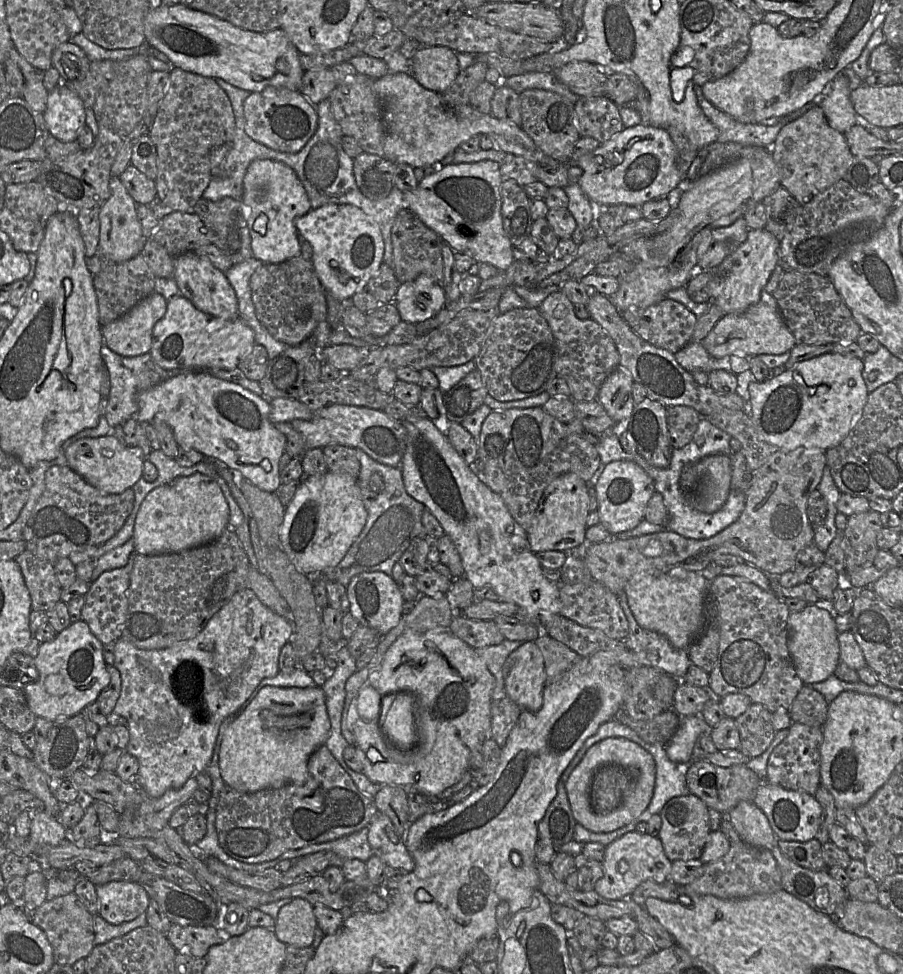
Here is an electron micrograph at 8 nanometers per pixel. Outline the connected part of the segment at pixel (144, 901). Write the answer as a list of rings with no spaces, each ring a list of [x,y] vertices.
[[[112,881],[96,886],[98,915],[113,925],[130,922],[144,914],[150,897],[137,882]]]

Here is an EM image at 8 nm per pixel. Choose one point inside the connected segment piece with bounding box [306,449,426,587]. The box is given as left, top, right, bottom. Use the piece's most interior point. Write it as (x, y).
(394, 518)

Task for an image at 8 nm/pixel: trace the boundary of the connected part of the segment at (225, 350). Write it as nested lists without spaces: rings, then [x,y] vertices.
[[[181,294],[167,301],[165,315],[153,328],[150,350],[154,361],[165,370],[232,370],[256,343],[254,332],[239,316],[231,319],[211,316],[197,309]]]

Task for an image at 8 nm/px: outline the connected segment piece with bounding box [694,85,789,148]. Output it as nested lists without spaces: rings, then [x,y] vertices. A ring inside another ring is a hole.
[[[694,85],[697,102],[707,118],[718,128],[718,142],[736,142],[756,147],[771,147],[782,127],[789,122],[779,121],[775,124],[751,124],[735,120],[716,108],[705,98],[702,87]]]

